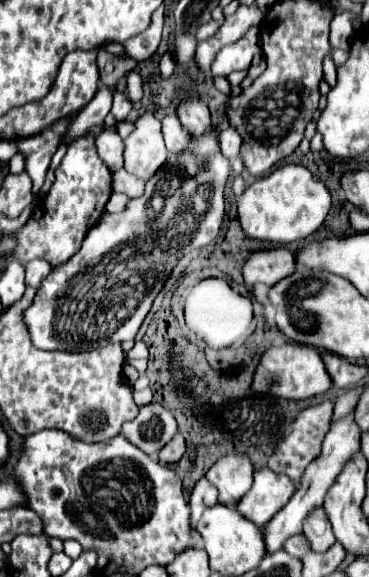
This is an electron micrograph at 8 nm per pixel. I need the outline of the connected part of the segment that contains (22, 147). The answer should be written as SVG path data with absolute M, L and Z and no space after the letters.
M60 119L60 123L56 127L42 131L42 135L16 141L18 153L22 153L26 159L26 173L30 175L30 179L34 183L32 195L38 195L40 187L44 185L44 177L46 177L50 159L56 153L58 145L66 133L68 123L70 123L68 119L64 119L64 121Z

